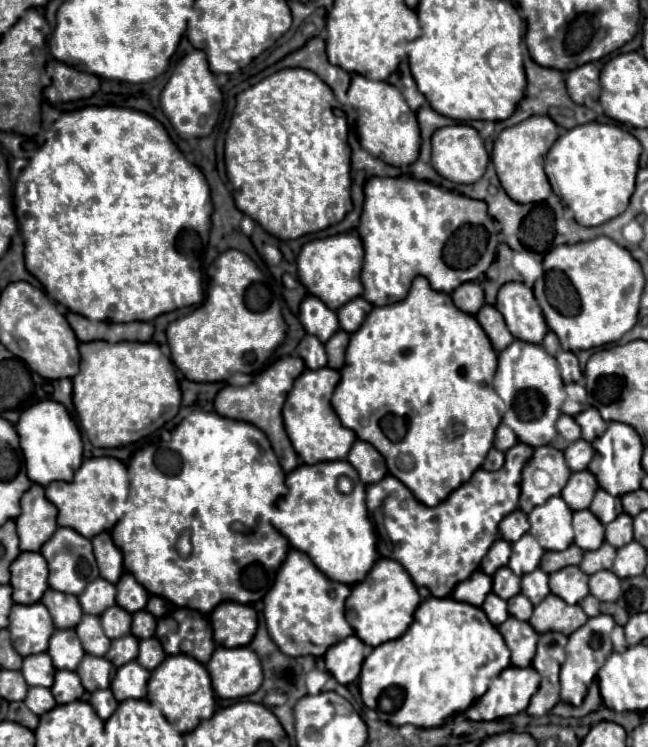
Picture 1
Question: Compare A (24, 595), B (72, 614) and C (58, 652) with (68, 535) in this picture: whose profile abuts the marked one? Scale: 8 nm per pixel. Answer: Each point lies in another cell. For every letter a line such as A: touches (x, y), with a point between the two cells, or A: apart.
A: touches (47, 566)
B: touches (63, 592)
C: apart

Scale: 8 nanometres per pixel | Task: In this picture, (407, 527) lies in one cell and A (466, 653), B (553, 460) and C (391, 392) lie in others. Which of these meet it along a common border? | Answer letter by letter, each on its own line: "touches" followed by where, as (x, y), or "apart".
A: touches (440, 597)
B: touches (521, 477)
C: touches (426, 504)

